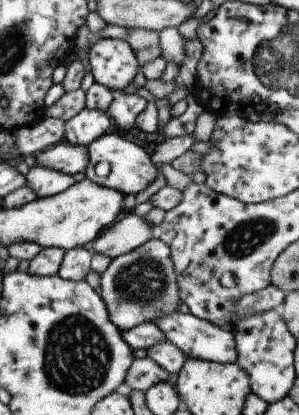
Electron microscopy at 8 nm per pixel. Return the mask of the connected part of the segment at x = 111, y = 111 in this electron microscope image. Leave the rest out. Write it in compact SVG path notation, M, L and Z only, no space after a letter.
M119 92L115 94L110 106L107 108L107 114L109 117L117 123L117 125L129 131L135 125L135 118L150 105L150 93L143 92L135 94L124 94Z

